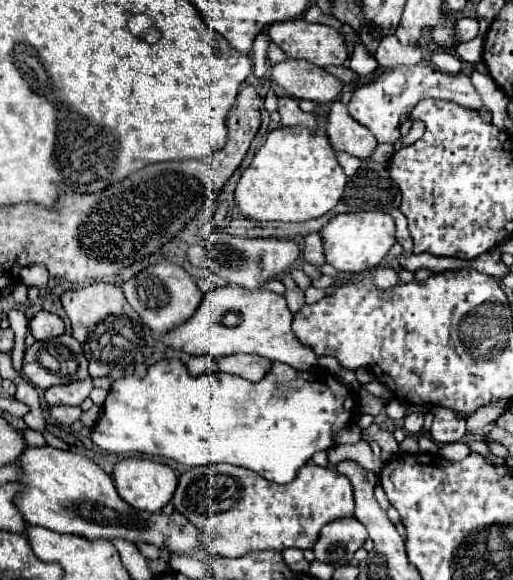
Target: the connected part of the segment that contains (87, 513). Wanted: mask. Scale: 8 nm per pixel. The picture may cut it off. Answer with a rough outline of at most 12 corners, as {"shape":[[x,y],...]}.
{"shape":[[27,447],[17,497],[31,525],[89,541],[125,539],[189,555],[185,515],[119,497],[71,451]]}

